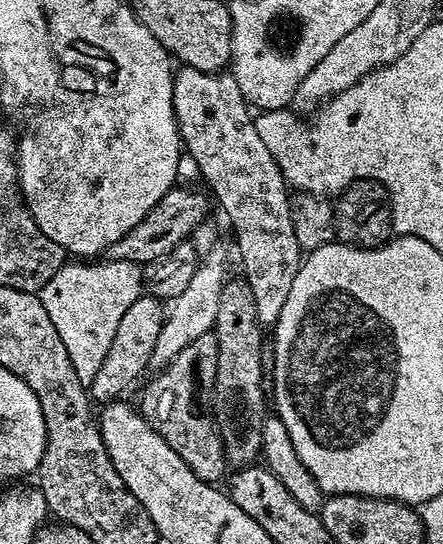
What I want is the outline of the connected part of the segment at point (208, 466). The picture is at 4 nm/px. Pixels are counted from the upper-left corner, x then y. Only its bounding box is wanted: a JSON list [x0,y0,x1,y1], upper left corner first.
[141,332,228,483]

